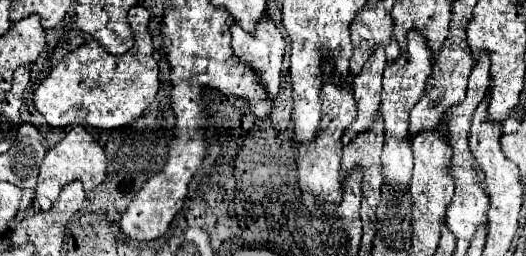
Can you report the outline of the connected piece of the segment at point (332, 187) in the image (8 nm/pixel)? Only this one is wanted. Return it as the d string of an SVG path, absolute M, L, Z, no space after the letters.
M325 76L323 84L323 120L319 126L319 138L313 144L303 144L296 148L296 163L299 176L299 188L323 202L339 204L341 202L341 152L343 152L343 130L347 130L357 116L353 92L349 86L337 86Z

